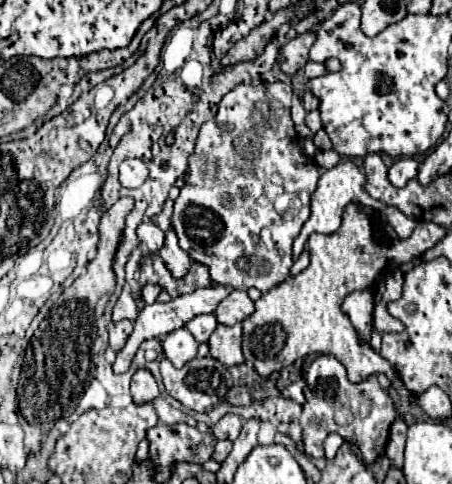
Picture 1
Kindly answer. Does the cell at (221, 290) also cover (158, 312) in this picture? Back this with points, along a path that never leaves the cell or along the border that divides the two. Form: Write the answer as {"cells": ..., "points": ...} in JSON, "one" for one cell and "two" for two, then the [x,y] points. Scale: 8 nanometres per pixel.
{"cells":"one","points":[[188,301]]}

